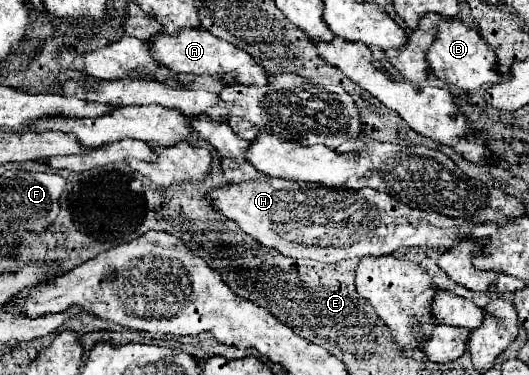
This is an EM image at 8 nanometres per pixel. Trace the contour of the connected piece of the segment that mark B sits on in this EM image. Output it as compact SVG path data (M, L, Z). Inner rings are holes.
M458 17L438 21L436 29L438 35L426 53L426 61L438 79L442 79L448 85L456 85L464 91L490 87L502 81L502 77L496 73L496 55L476 29L468 27Z

